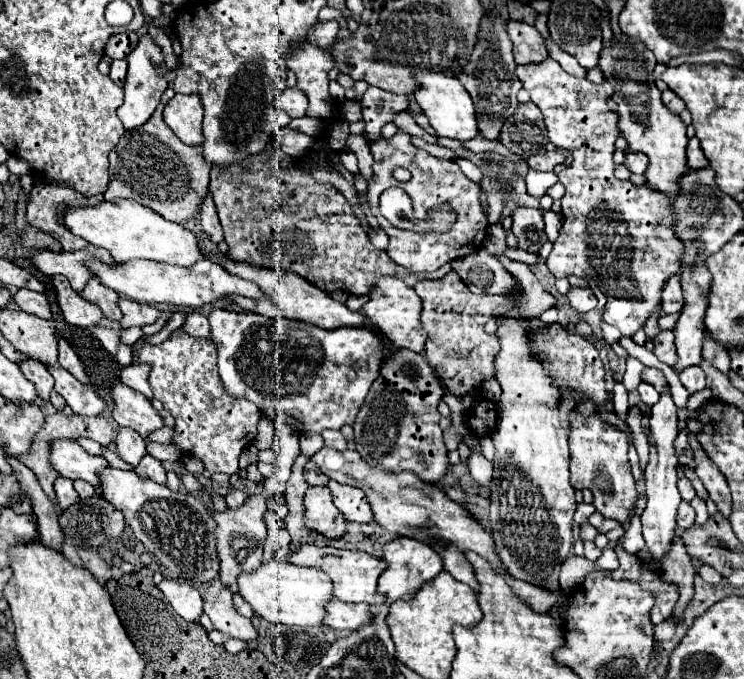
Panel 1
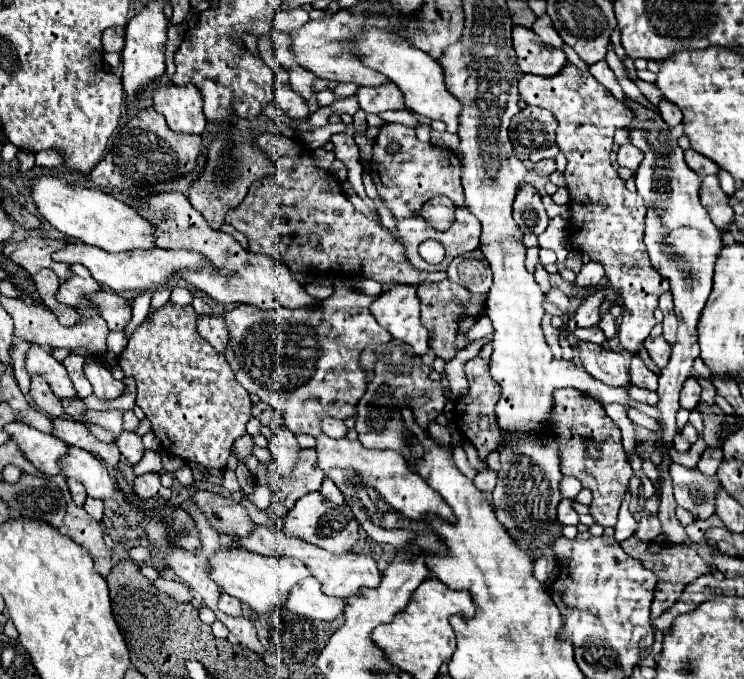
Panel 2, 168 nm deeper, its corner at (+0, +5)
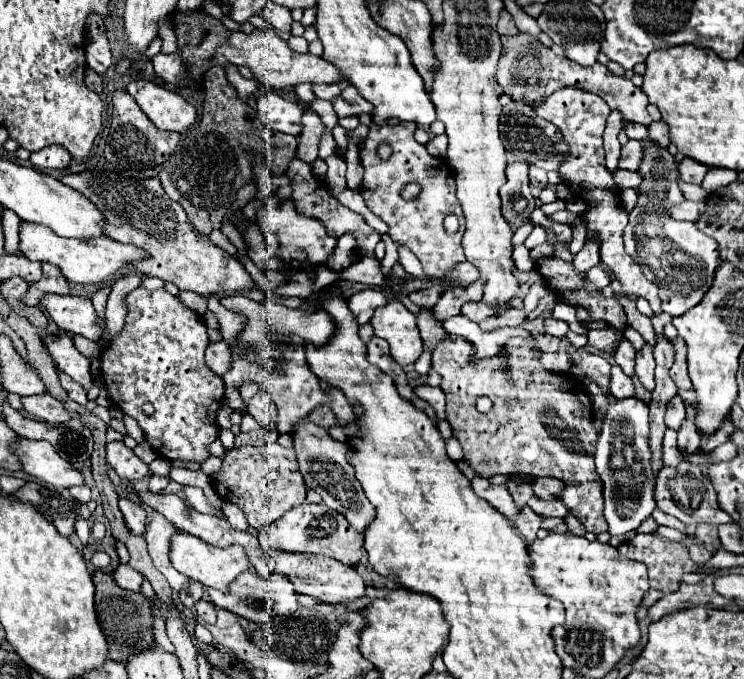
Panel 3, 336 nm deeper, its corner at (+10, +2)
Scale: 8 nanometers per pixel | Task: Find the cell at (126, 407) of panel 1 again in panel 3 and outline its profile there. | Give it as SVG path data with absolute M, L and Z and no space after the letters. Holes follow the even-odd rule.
M45 335L43 343L45 343L45 349L49 351L49 355L51 355L59 373L69 375L71 379L81 383L85 389L91 387L89 359L85 359L75 349L69 335Z

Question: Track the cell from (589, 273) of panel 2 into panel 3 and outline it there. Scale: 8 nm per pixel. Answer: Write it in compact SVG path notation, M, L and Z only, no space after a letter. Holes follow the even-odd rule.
M589 239L583 249L575 255L573 265L577 271L587 273L591 267L595 267L599 263L599 247L597 247L597 239Z

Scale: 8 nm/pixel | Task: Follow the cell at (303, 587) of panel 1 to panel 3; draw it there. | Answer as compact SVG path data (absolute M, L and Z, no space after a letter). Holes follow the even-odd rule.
M175 533L171 537L169 543L169 559L173 563L173 567L183 573L185 577L199 581L205 587L213 587L219 591L227 591L227 585L233 581L233 577L237 577L239 573L249 569L249 559L243 551L243 547L239 545L231 545L231 547L213 547L203 543L201 539L193 537L193 535L185 535L185 533Z

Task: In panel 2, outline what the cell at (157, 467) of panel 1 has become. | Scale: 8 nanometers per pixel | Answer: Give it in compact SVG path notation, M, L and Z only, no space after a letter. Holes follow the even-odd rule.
M147 472L147 474L137 476L133 482L133 492L139 498L151 498L151 496L171 498L171 490L161 486L161 474L159 472Z

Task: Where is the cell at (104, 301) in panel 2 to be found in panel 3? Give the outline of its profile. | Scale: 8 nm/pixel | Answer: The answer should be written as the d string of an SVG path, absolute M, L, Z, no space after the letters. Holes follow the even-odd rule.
M43 295L39 305L57 323L59 329L71 335L87 337L91 341L99 341L101 327L91 299L73 295Z

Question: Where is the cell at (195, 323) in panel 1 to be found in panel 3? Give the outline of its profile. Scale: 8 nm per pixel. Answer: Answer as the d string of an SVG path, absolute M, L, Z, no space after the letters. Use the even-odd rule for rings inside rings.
M225 341L209 343L209 347L205 351L205 363L219 377L225 375L225 371L229 371L229 367L231 367L231 351L229 351L227 343Z

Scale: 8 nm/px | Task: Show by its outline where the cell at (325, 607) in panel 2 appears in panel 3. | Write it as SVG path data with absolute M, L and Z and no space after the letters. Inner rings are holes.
M245 571L229 585L227 593L221 593L217 589L207 589L207 595L209 595L209 601L217 609L231 611L231 613L235 613L239 617L245 617L245 619L257 621L257 623L267 621L273 615L287 615L287 613L291 613L291 611L295 611L299 607L295 587L283 575L273 575L269 579L263 579L259 575L251 575L249 571Z

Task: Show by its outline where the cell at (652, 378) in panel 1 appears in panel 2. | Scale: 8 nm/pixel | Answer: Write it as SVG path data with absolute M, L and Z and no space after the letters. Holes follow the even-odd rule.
M633 356L631 360L631 368L629 368L629 376L631 376L631 384L635 386L643 386L647 390L657 390L657 374L651 372L643 360L639 356Z

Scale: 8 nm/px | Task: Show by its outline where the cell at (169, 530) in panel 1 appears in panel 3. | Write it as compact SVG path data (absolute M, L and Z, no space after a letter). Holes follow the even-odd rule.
M17 439L13 443L13 453L17 455L25 473L55 485L55 487L73 487L83 485L83 477L79 471L71 467L49 443L45 441L31 441L31 439Z

